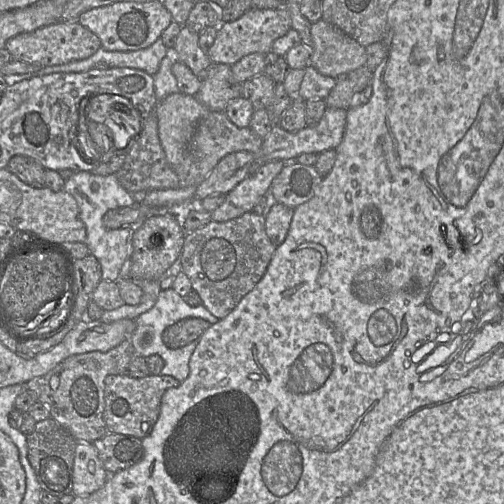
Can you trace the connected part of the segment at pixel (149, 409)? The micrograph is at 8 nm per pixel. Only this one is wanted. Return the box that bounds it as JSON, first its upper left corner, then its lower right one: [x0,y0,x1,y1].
[103,374,180,440]

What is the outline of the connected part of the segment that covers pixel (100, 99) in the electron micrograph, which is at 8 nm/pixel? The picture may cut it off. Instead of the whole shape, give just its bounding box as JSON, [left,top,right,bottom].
[85,94,142,150]

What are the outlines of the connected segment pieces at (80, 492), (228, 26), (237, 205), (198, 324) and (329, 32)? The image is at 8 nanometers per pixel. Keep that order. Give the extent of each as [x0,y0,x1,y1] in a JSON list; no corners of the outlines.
[[73,442,108,496],[207,5,291,66],[211,161,285,222],[162,318,211,349],[310,20,366,78]]

